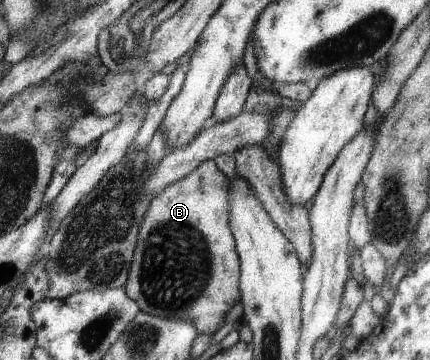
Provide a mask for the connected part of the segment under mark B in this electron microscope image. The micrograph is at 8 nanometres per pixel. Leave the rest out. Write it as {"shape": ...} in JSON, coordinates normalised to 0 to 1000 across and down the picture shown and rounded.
{"shape":[[[484,444],[353,550],[335,600],[337,628],[326,628],[328,672],[319,672],[309,750],[300,750],[300,789],[286,794],[300,828],[323,842],[326,867],[365,883],[444,889],[467,928],[498,931],[514,911],[528,861],[565,833],[558,811],[558,708],[535,617],[537,544],[537,506],[509,475],[498,444]]]}

